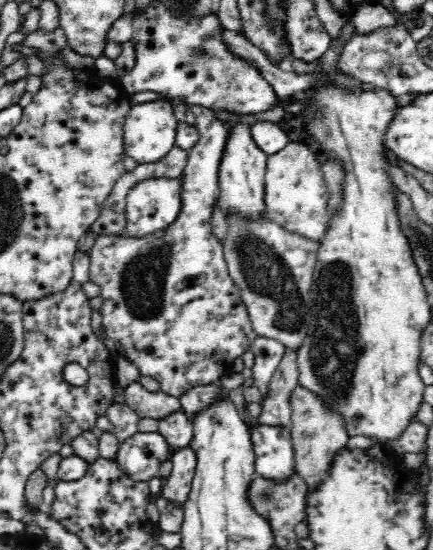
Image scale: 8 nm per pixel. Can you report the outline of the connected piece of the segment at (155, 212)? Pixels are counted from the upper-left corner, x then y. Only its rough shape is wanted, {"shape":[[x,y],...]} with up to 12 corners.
{"shape":[[146,178],[126,194],[122,237],[167,229],[182,210],[179,178]]}

